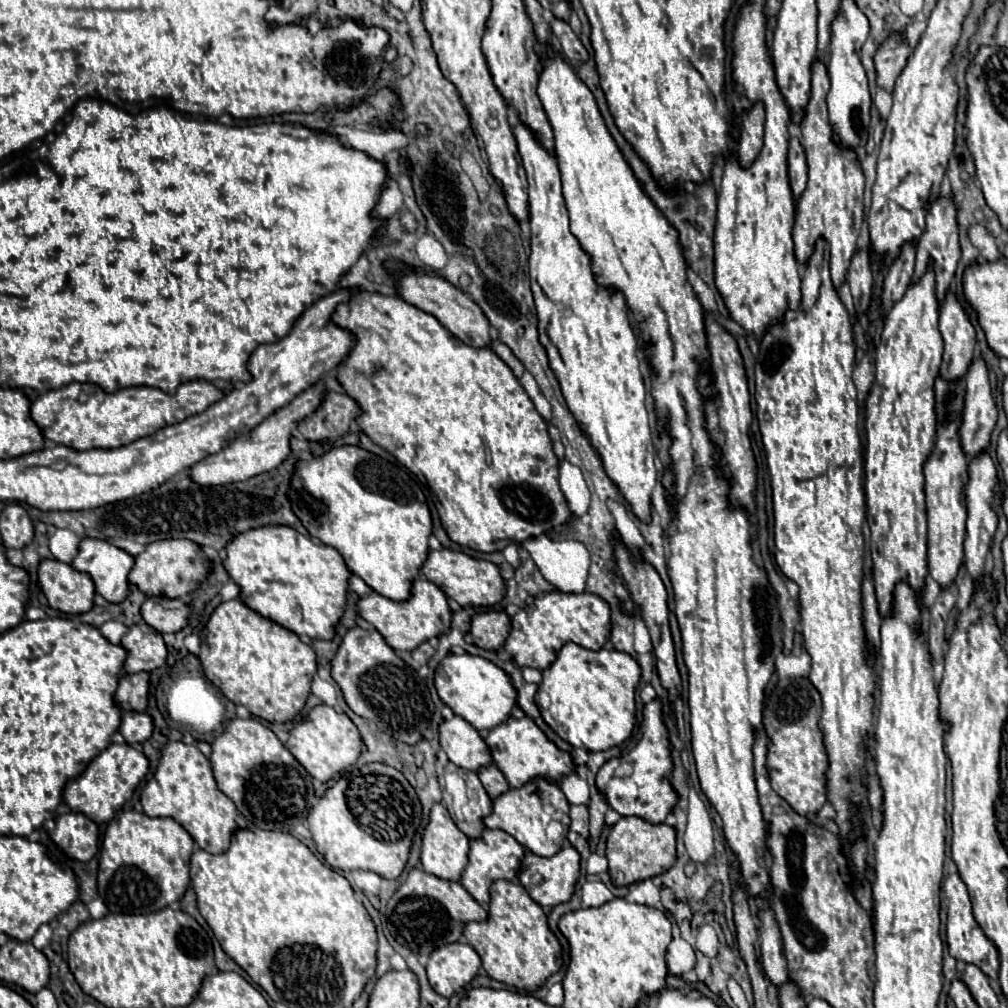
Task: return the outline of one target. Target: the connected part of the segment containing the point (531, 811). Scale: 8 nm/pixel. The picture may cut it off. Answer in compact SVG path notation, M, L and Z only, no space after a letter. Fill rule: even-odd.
M533 777L519 789L507 789L497 799L493 799L493 811L491 815L483 819L485 827L501 829L509 833L511 837L517 839L519 845L523 845L527 851L541 855L541 857L551 857L561 849L559 843L549 841L545 835L545 829L551 821L559 821L567 829L569 827L569 803L563 791L559 789L559 785L547 777Z

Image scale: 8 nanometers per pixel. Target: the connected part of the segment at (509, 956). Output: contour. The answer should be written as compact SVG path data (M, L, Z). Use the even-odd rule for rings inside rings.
M495 881L489 895L491 901L487 919L471 921L463 929L467 943L477 951L483 969L491 979L523 991L539 989L547 977L561 967L561 945L547 927L547 915L529 897L521 883Z

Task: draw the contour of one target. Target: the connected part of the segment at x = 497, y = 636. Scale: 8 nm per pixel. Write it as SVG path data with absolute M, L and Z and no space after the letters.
M491 609L491 611L481 611L473 615L469 633L475 645L479 645L481 649L495 651L495 649L501 649L503 641L509 635L509 629L511 629L511 623L507 613Z

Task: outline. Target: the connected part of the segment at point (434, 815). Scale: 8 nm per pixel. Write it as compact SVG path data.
M433 803L429 823L427 823L427 827L423 829L423 835L421 835L421 863L423 863L423 869L431 875L441 877L441 879L457 881L459 871L463 871L463 863L467 863L467 843L469 843L469 839L457 829L457 825L449 817L449 811L445 809L445 805L443 803Z

